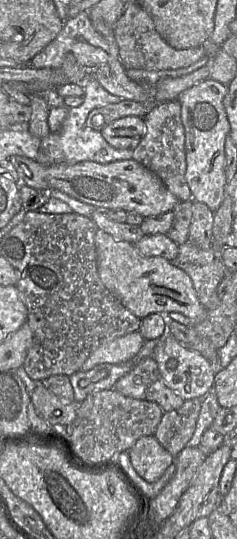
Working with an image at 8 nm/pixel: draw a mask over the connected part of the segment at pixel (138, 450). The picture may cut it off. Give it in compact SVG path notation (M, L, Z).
M152 435L140 437L127 453L134 470L147 482L157 481L175 459Z

